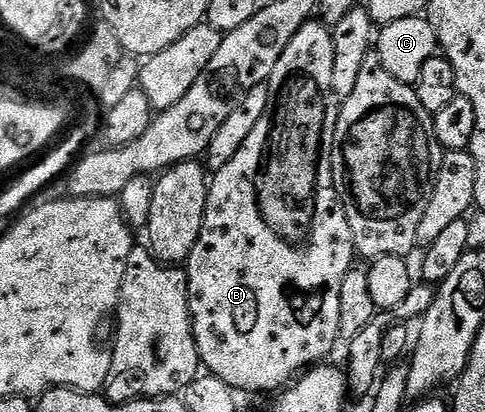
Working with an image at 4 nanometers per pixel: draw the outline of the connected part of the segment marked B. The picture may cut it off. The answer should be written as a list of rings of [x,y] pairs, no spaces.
[[[310,21],[295,33],[291,45],[283,49],[283,57],[279,57],[279,65],[275,65],[275,73],[271,73],[267,84],[269,104],[259,117],[259,125],[251,129],[247,141],[212,176],[207,197],[207,209],[203,217],[203,229],[199,233],[199,241],[195,241],[195,249],[191,249],[187,260],[189,276],[189,320],[193,323],[193,340],[197,346],[198,360],[210,375],[227,381],[238,392],[273,391],[280,392],[290,386],[302,373],[310,367],[320,364],[321,359],[336,343],[339,343],[339,289],[343,289],[343,279],[349,271],[354,270],[355,252],[353,250],[353,234],[347,221],[345,207],[337,194],[337,186],[333,180],[333,164],[328,158],[321,159],[321,138],[332,137],[337,131],[337,113],[339,100],[331,89],[331,69],[335,69],[335,49],[333,48],[333,32],[320,21]]]

